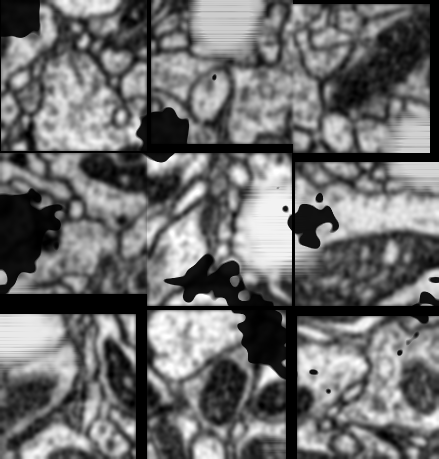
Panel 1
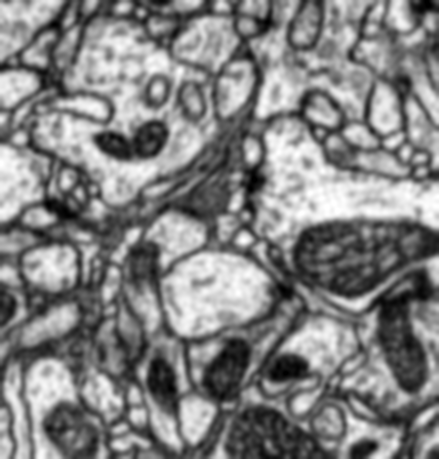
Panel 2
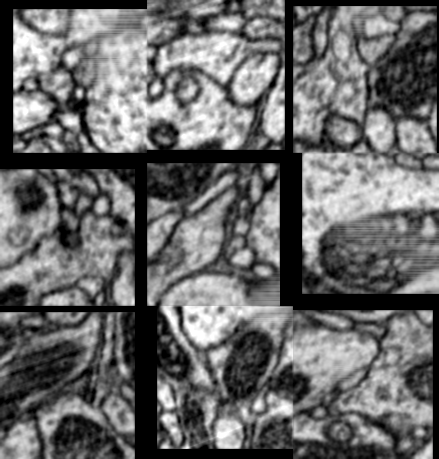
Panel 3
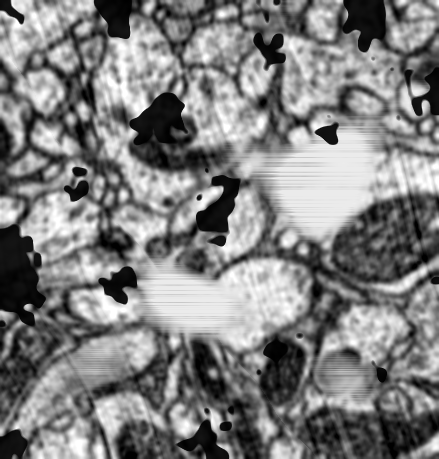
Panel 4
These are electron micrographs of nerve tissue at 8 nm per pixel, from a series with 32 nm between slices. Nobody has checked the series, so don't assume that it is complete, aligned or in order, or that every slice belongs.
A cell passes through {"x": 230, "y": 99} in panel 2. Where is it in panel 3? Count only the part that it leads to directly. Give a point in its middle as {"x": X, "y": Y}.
{"x": 257, "y": 74}

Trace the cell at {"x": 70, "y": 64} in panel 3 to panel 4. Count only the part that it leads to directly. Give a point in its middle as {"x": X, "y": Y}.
{"x": 83, "y": 31}

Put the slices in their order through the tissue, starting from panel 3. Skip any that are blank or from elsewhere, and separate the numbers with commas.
3, 1, 4, 2

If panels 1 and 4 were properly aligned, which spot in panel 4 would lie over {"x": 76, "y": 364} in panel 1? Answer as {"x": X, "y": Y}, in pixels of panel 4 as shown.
{"x": 158, "y": 344}

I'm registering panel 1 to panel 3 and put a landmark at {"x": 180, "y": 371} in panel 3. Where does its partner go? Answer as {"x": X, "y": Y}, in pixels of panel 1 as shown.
{"x": 152, "y": 403}

